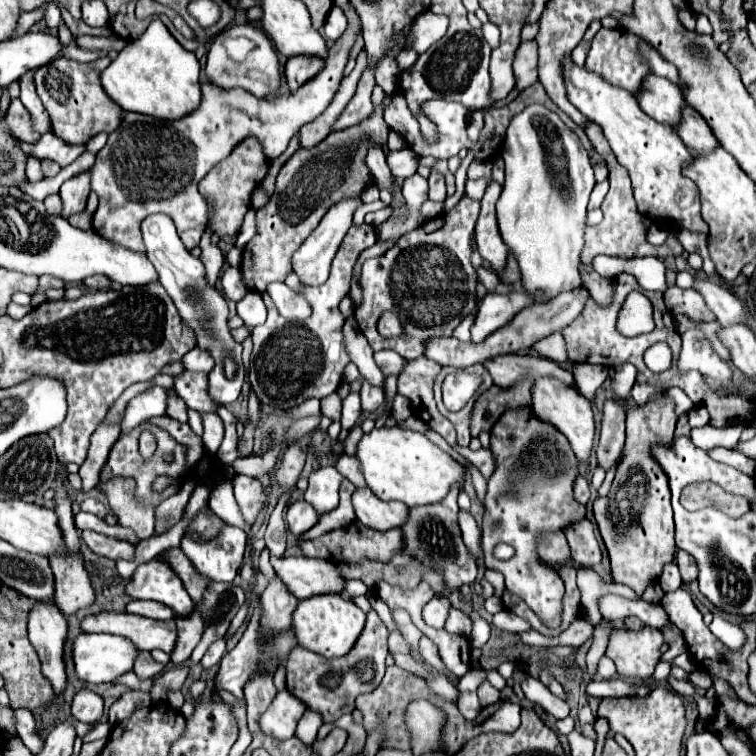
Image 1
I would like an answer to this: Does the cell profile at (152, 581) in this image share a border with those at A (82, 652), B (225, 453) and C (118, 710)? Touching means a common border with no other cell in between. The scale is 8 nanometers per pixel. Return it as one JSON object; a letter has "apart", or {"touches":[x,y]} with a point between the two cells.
{"A":"apart","B":"apart","C":"apart"}

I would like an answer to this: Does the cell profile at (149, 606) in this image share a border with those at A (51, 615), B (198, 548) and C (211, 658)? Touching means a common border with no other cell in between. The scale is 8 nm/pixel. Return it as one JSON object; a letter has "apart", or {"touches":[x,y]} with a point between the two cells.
{"A":"apart","B":"apart","C":"apart"}

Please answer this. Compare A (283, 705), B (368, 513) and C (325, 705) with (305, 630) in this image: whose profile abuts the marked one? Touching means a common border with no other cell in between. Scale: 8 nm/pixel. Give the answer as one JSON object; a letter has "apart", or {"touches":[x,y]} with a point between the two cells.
{"A":"apart","B":"apart","C":{"touches":[335,656]}}

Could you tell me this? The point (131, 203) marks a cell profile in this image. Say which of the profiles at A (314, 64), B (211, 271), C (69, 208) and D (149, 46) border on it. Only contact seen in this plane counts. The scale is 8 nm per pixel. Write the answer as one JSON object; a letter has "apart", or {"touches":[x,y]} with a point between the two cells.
{"A":{"touches":[311,77]},"B":{"touches":[201,237]},"C":{"touches":[89,180]},"D":{"touches":[170,119]}}

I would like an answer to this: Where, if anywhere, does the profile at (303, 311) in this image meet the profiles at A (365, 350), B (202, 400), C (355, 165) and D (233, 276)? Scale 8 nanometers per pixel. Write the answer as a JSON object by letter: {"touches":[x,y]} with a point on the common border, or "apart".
{"A":"apart","B":"apart","C":{"touches":[273,281]},"D":"apart"}

